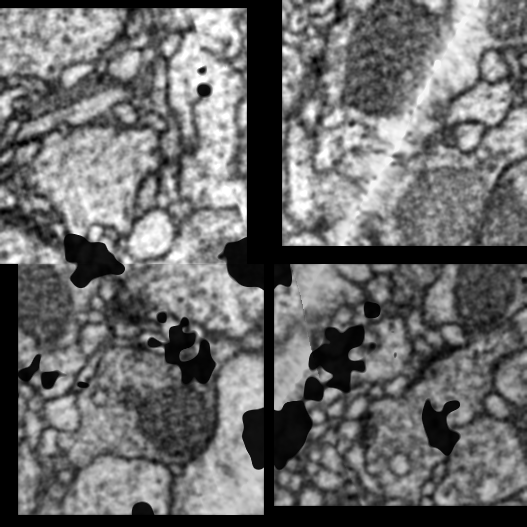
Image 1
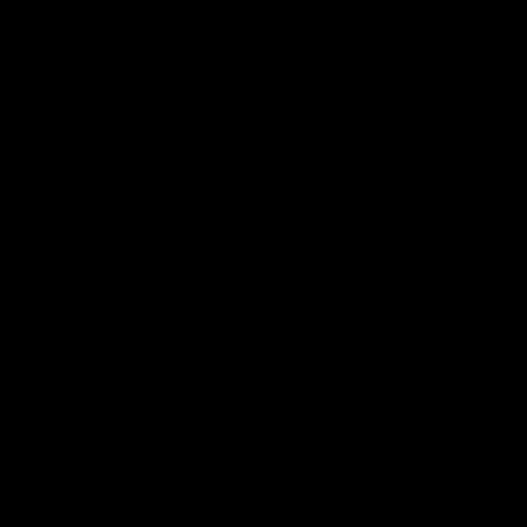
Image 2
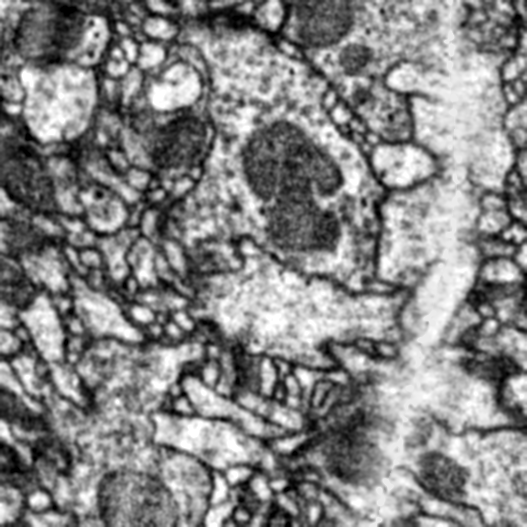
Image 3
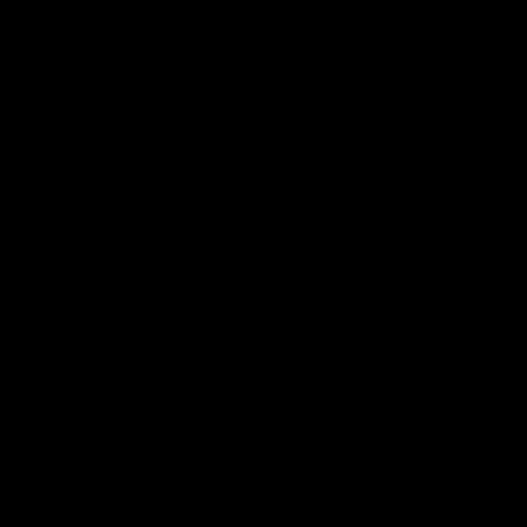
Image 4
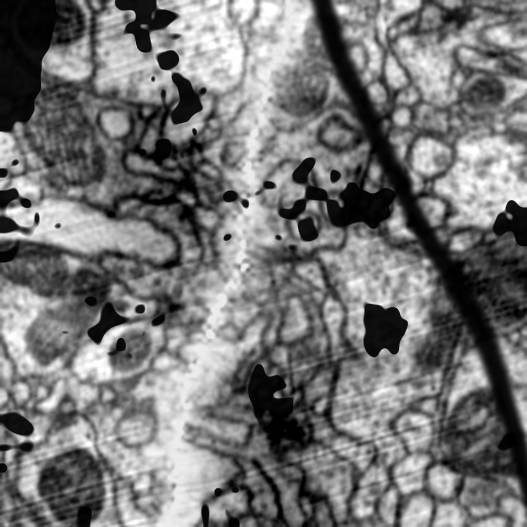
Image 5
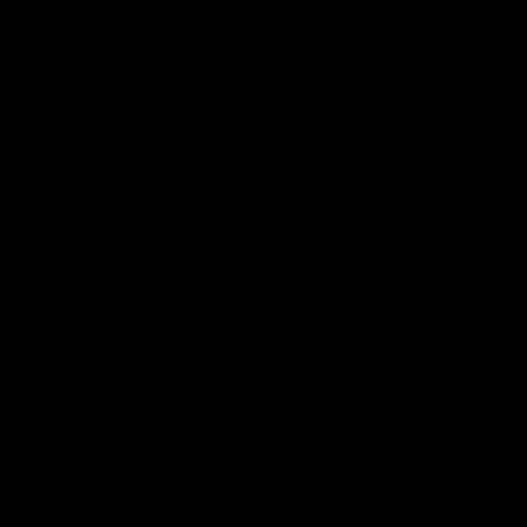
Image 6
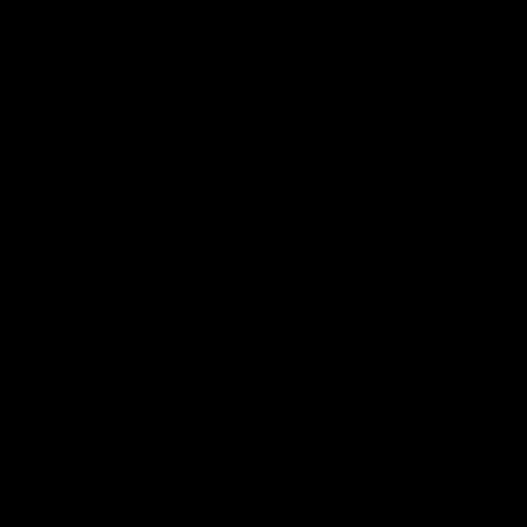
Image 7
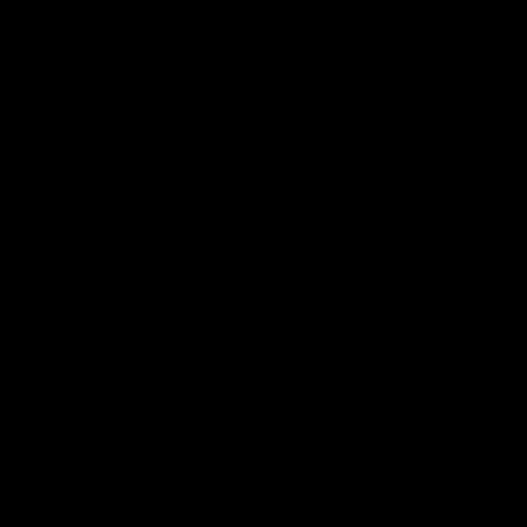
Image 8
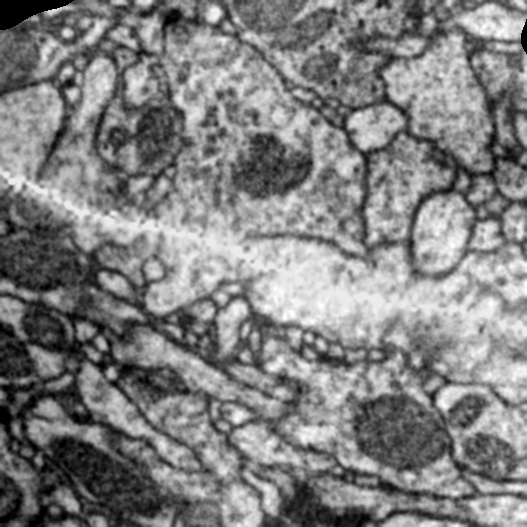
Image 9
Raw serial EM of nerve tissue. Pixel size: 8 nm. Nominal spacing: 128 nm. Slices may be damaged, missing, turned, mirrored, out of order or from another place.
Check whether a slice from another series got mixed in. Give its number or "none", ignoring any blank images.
5

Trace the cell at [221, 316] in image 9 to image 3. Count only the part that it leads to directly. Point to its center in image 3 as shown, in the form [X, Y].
[121, 486]

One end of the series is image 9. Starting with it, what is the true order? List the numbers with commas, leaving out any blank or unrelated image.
9, 3, 1

